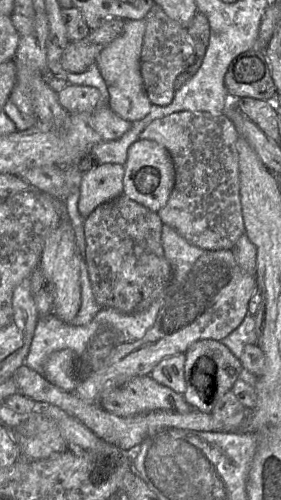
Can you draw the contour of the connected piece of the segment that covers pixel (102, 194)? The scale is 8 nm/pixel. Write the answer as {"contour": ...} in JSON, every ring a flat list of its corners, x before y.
{"contour":[[97,164,82,174,77,211,85,219,96,207,123,194,125,166]]}

